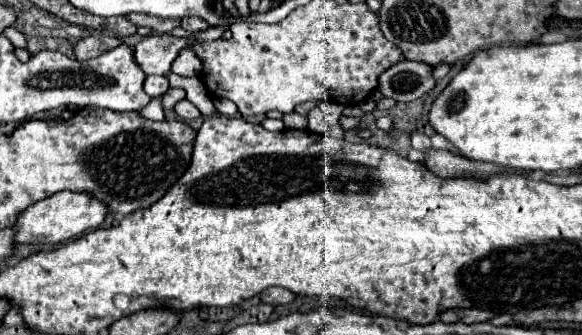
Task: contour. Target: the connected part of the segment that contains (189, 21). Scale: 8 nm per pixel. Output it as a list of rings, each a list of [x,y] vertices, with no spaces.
[[[182,18],[182,22],[180,22],[180,26],[184,28],[184,30],[188,30],[188,32],[202,32],[202,30],[206,30],[206,28],[210,28],[204,20],[200,20],[200,18]]]

